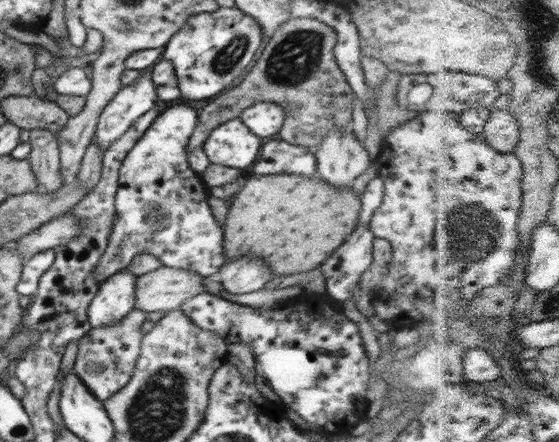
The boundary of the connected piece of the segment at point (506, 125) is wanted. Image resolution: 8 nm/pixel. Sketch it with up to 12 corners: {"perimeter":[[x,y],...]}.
{"perimeter":[[494,109],[486,137],[503,153],[516,153],[522,124],[510,109]]}

